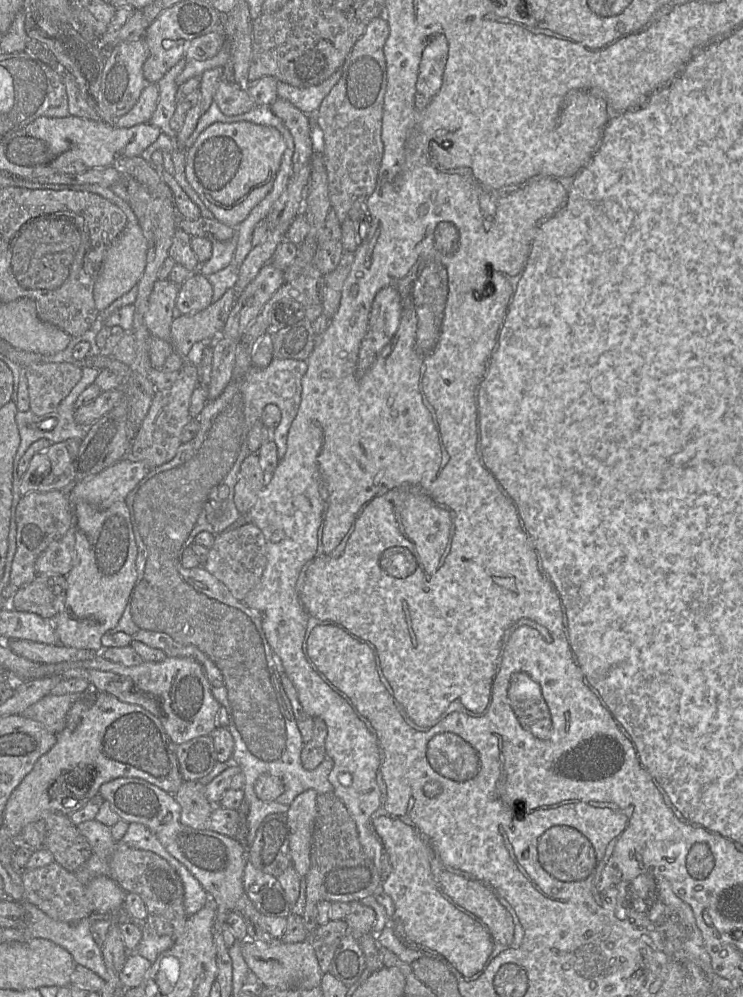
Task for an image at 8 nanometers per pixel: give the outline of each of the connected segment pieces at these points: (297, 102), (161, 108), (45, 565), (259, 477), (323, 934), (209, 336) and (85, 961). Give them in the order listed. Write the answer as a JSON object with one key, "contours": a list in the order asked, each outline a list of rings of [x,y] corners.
{"contours":[[[[339,69],[323,83],[308,88],[298,88],[285,82],[278,81],[278,97],[289,101],[308,116],[314,116],[314,114],[318,111],[323,99],[339,81],[341,75],[342,69]]],[[[180,59],[157,83],[159,100],[150,124],[157,126],[169,137],[176,139],[177,134],[170,126],[170,120],[176,109],[177,76],[185,67],[186,59]]],[[[75,525],[38,556],[35,563],[37,573],[59,573],[66,576],[73,566],[74,547]]],[[[257,453],[248,454],[240,465],[234,486],[234,504],[241,515],[247,515],[268,476],[260,466]]],[[[344,920],[329,921],[308,933],[306,941],[313,947],[323,974],[329,972],[334,953],[341,939],[349,934]]],[[[230,288],[206,309],[173,319],[170,342],[174,352],[181,357],[186,357],[194,343],[200,341],[213,343],[221,335],[238,296],[234,289]]],[[[22,900],[18,902],[21,903],[26,911],[26,915],[24,918],[24,927],[20,930],[24,930],[24,932],[29,932],[29,936],[31,937],[47,939],[63,947],[72,955],[76,964],[82,965],[90,969],[98,976],[100,976],[104,981],[108,980],[108,973],[104,963],[102,948],[96,944],[92,936],[90,927],[91,924],[97,920],[113,919],[113,921],[115,922],[115,915],[117,913],[99,914],[94,912],[89,918],[82,919],[77,923],[66,923],[56,921],[50,918],[36,906],[29,903],[27,900]]]]}

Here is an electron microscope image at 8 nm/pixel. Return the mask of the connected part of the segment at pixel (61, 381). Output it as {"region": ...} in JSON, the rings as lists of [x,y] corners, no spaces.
{"region":[[[68,362],[26,366],[30,410],[38,416],[56,411],[81,376],[82,368]]]}

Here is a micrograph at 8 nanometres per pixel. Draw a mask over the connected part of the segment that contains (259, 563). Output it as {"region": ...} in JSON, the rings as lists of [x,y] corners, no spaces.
{"region":[[[251,522],[215,535],[203,567],[223,583],[234,598],[243,602],[245,596],[259,583],[265,570],[266,542],[261,530]]]}

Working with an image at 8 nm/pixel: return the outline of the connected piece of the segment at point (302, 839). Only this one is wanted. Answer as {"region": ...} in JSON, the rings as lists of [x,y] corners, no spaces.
{"region":[[[311,789],[300,793],[289,805],[286,813],[290,830],[290,855],[294,869],[300,877],[305,877],[310,867],[317,796],[318,793]]]}

